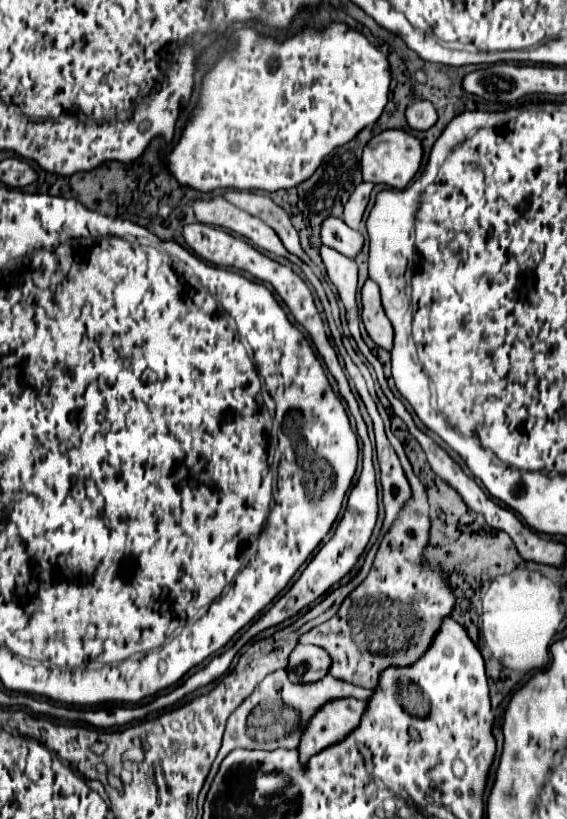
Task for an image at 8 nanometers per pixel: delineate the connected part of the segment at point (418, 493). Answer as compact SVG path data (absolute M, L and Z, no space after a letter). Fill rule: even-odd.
M402 464L402 468L412 496L384 534L368 576L346 596L338 614L298 638L298 642L316 644L330 654L330 676L368 690L374 688L384 668L412 664L432 642L440 618L448 616L454 606L446 578L438 570L422 566L422 548L428 542L430 528L426 490L410 464Z

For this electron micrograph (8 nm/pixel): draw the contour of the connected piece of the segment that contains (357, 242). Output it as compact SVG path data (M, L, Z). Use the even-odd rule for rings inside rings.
M330 216L330 218L322 220L320 242L322 242L324 246L330 246L330 248L342 252L342 254L348 256L348 258L354 258L354 256L360 252L364 238L360 236L358 230L348 228L342 218Z

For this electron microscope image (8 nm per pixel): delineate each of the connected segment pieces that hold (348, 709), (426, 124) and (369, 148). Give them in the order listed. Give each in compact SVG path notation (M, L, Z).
M342 698L324 704L314 714L314 720L310 720L310 728L302 732L302 740L298 744L300 764L306 766L310 756L346 738L348 732L358 726L362 712L364 712L364 700L356 698Z
M416 100L406 108L406 122L412 130L428 130L436 118L436 110L428 100Z
M384 130L376 134L362 152L362 178L372 184L386 184L392 188L406 188L422 162L422 144L404 130Z

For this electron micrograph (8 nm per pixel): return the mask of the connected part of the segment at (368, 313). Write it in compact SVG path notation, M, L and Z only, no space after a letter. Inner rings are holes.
M368 278L362 286L362 322L366 326L368 336L382 348L390 350L392 348L392 340L394 340L394 332L392 332L392 324L386 318L382 304L380 304L380 292L378 286Z

